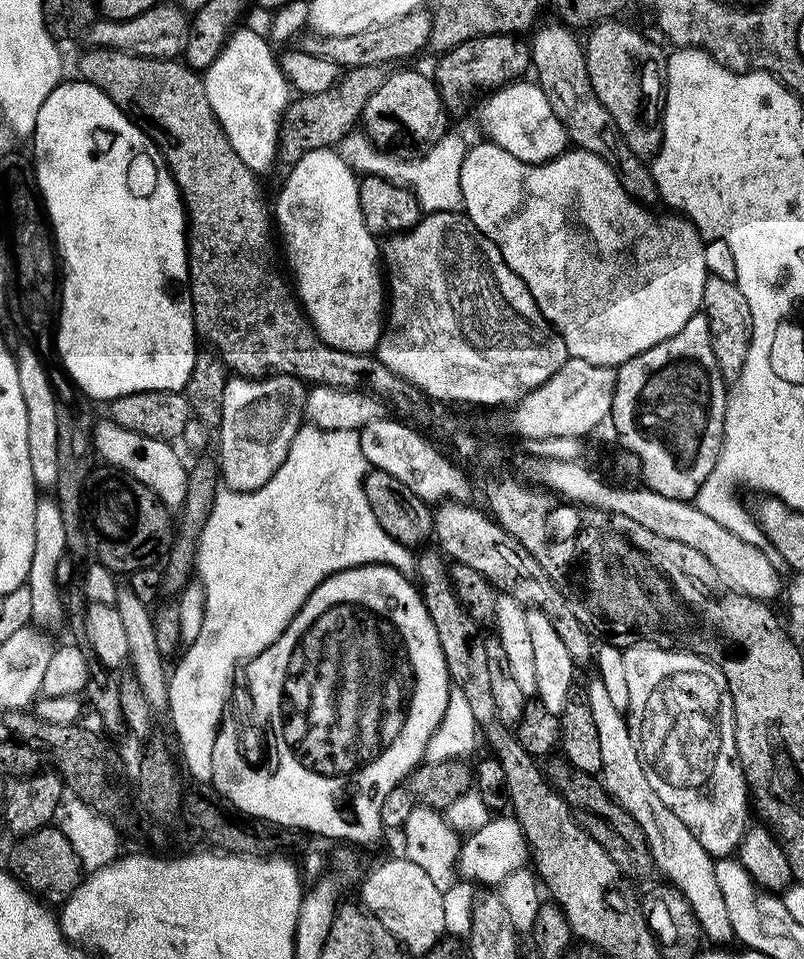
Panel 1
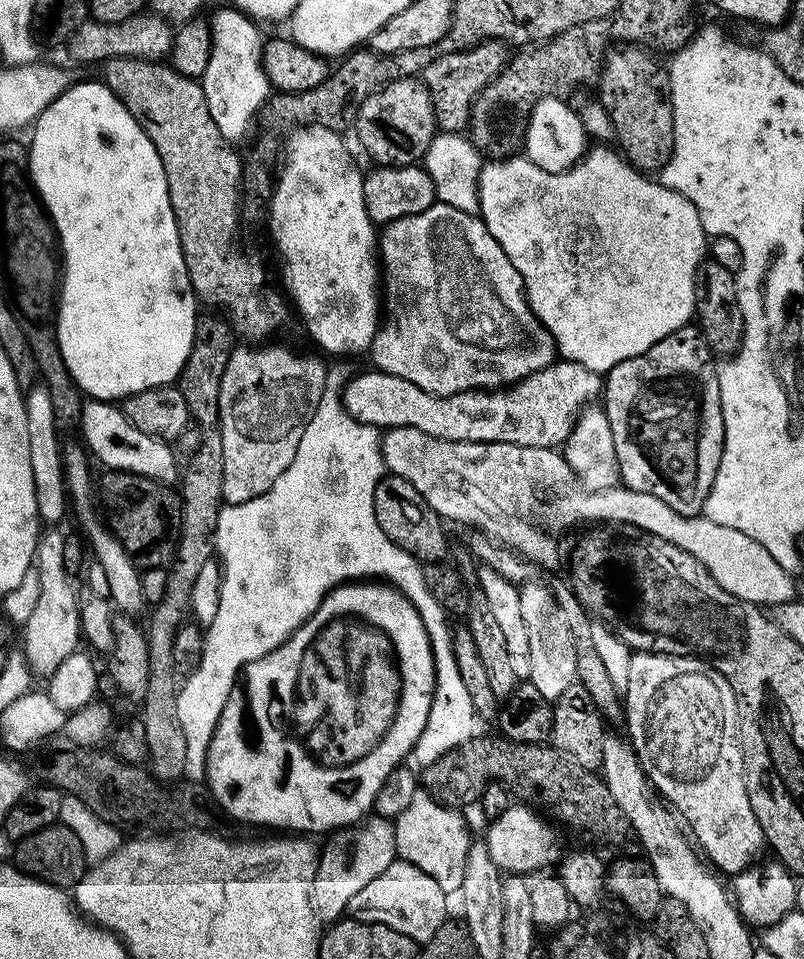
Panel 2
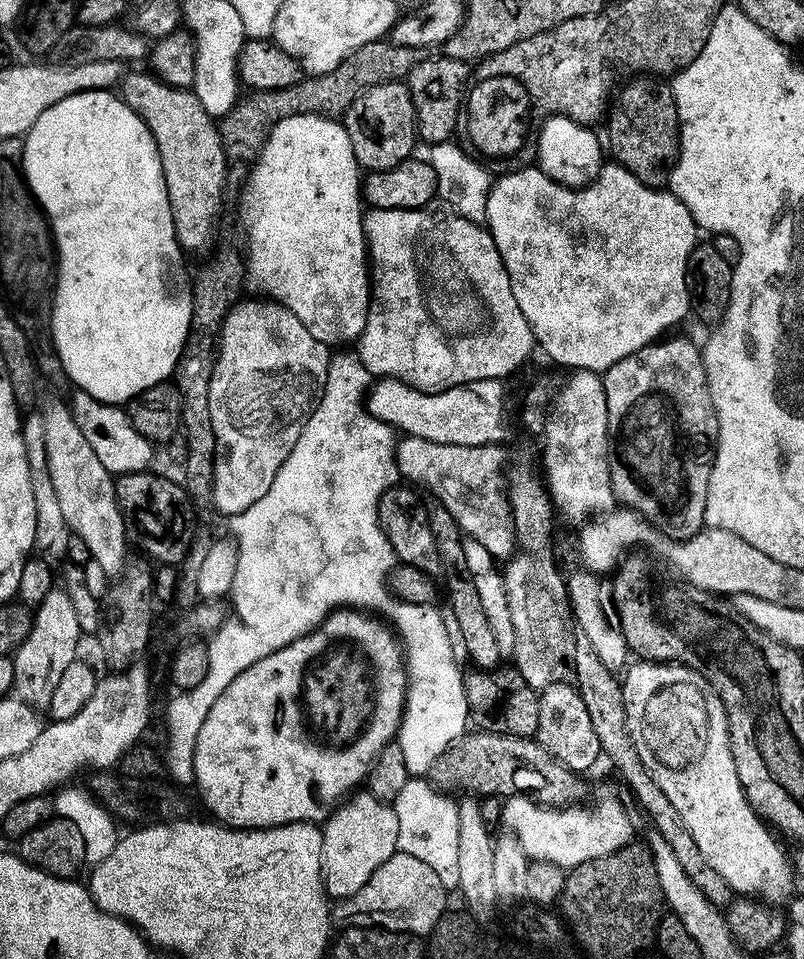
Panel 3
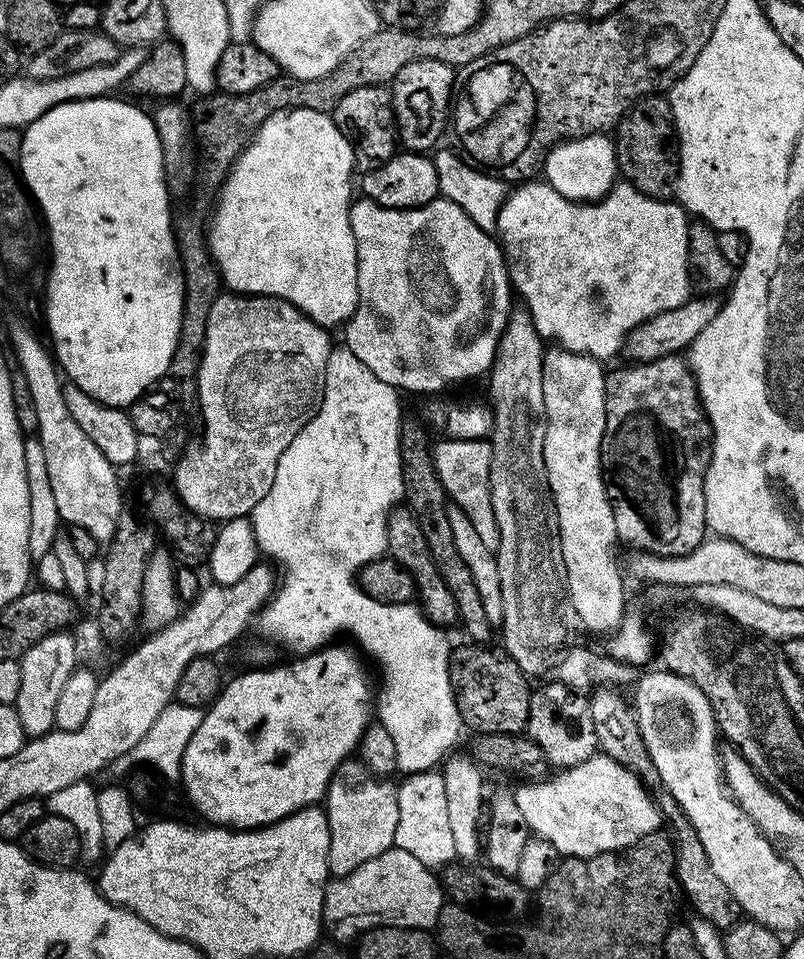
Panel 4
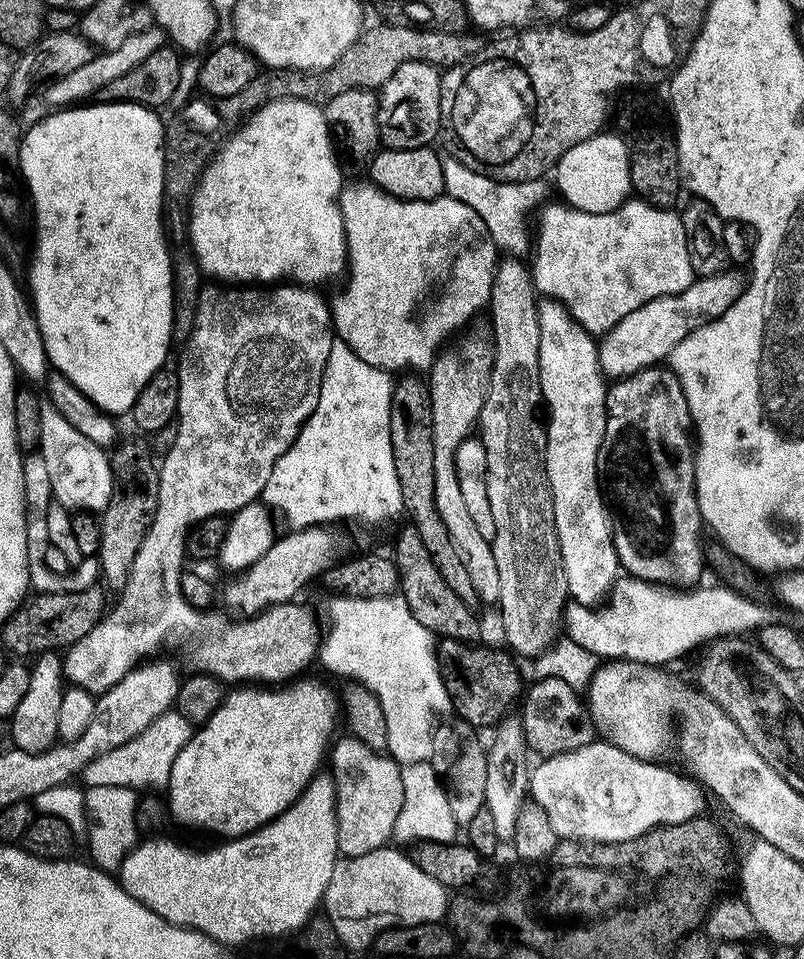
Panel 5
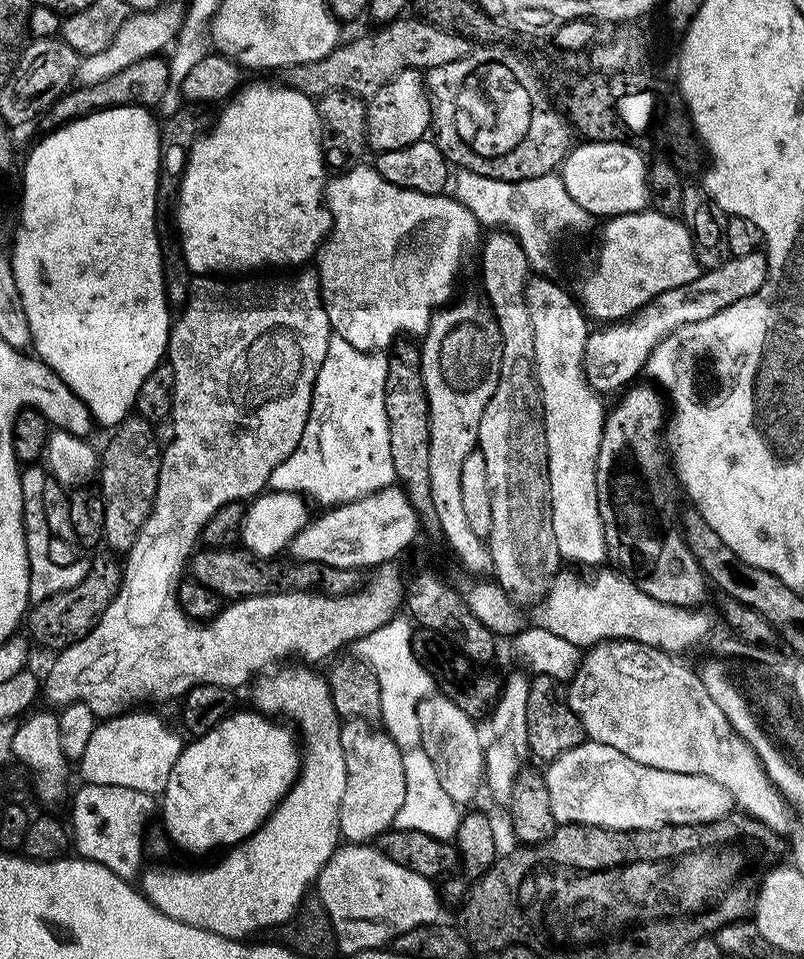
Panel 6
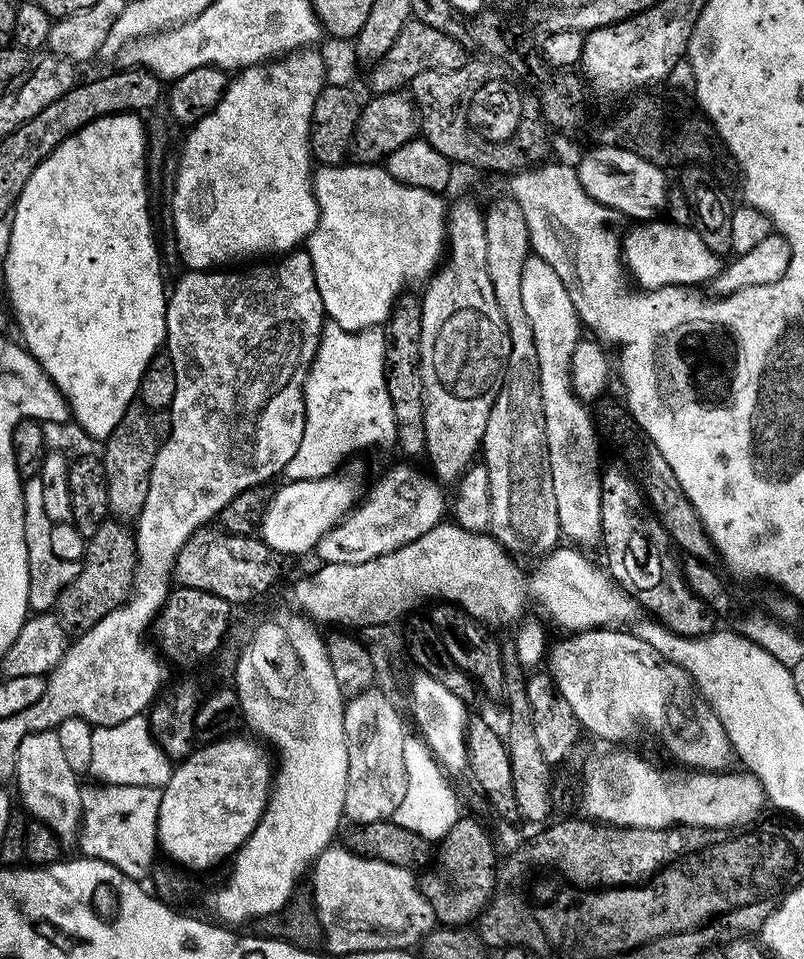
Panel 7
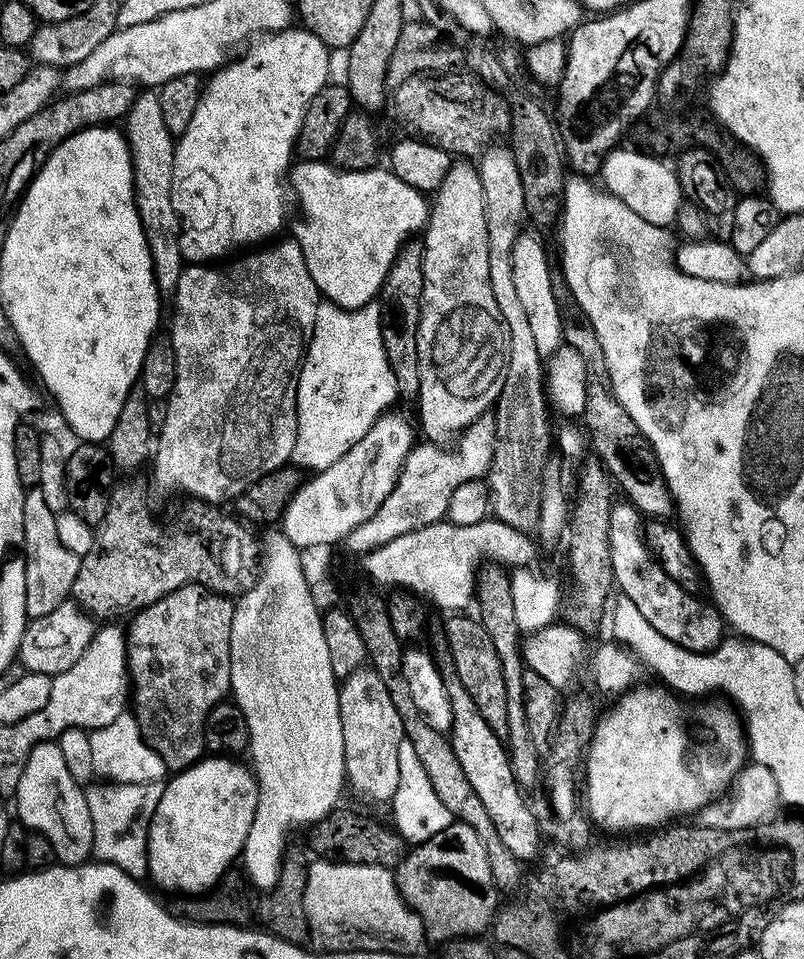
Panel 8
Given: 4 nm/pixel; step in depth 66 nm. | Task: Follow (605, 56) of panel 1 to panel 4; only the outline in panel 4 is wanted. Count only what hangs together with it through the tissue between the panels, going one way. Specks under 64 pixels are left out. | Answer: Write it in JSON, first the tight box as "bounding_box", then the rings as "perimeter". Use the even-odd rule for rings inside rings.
{"bounding_box":[614,94,680,200],"perimeter":[[[660,94],[637,101],[616,125],[614,141],[621,177],[652,200],[668,200],[680,176],[680,145],[670,102]]]}

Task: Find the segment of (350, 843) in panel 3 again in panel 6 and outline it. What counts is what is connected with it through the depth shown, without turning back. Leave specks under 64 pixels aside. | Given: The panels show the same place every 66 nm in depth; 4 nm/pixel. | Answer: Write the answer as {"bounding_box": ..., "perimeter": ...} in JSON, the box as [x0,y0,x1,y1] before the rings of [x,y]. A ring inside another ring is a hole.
{"bounding_box":[340,719,406,843],"perimeter":[[[345,719],[340,729],[342,754],[346,760],[346,794],[342,794],[340,807],[340,833],[349,843],[369,843],[391,829],[406,797],[404,753],[386,731],[377,728],[362,719]]]}

